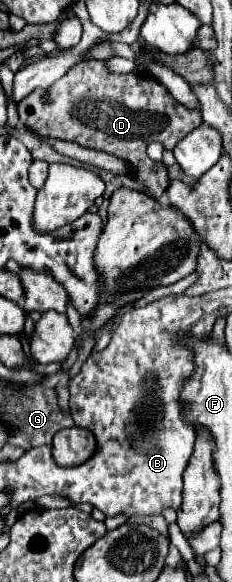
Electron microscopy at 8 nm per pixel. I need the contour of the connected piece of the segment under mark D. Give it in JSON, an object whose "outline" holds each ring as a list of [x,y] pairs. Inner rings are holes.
{"outline":[[[86,60],[74,70],[68,70],[64,78],[50,86],[52,102],[42,104],[42,90],[32,90],[18,102],[20,122],[34,128],[40,136],[56,140],[70,140],[86,148],[102,150],[118,158],[130,160],[136,166],[138,180],[146,184],[154,198],[168,190],[170,178],[166,166],[152,162],[146,156],[146,146],[152,140],[160,140],[166,150],[172,150],[178,140],[202,124],[202,108],[188,108],[180,104],[162,82],[142,74],[108,74],[104,62]]]}

